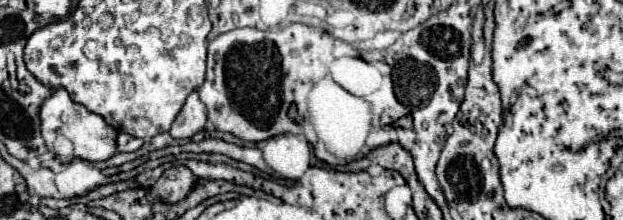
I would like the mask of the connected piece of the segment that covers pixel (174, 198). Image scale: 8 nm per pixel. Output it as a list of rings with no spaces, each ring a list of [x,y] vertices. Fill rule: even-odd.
[[[173,166],[163,172],[163,176],[155,182],[153,190],[163,202],[177,204],[191,192],[193,184],[195,176],[187,166]]]

